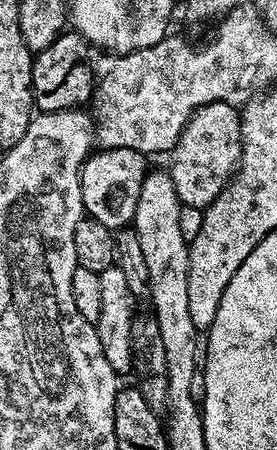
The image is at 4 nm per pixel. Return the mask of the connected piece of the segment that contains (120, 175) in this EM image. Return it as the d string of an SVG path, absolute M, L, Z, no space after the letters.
M129 147L99 149L83 162L81 171L81 195L86 216L105 227L118 231L134 222L141 189L149 172L148 158Z

